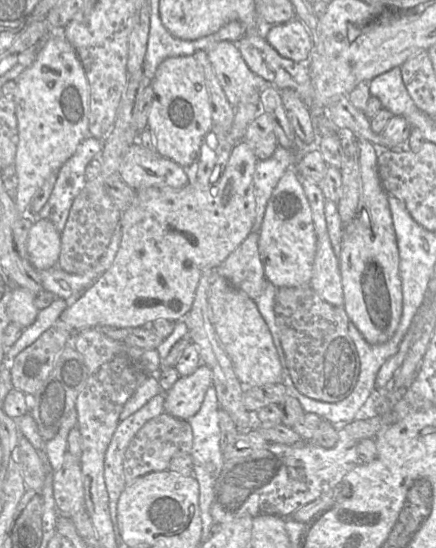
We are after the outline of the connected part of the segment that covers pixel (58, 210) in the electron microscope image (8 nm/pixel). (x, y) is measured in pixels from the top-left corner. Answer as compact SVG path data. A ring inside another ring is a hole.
M88 135L80 143L75 153L59 169L48 201L32 218L47 219L60 234L63 232L72 204L87 182L85 169L93 158L99 157L102 142Z

